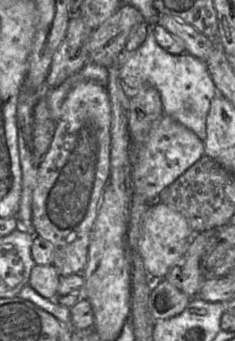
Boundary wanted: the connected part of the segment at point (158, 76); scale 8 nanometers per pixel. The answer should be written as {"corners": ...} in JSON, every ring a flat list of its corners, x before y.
{"corners":[[148,26,148,33,142,45,134,51,123,50,118,56,119,77,123,85,123,91,129,98,135,94,142,85,148,83,154,86,160,93,163,113,172,117,177,122,193,131,203,142,206,139,206,119,211,101,217,95,215,85,207,69,206,63,190,54,172,55,160,47,153,34,153,27]]}

